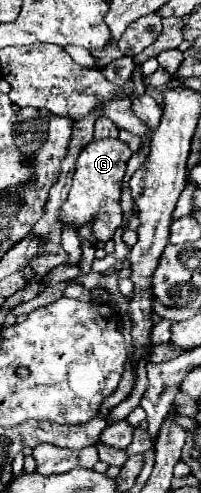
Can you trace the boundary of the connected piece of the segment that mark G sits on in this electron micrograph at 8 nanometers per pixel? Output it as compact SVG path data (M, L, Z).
M114 138L94 140L90 142L76 160L76 172L72 176L72 188L68 200L64 202L58 220L62 226L80 228L84 224L92 224L94 238L98 242L108 242L114 238L116 228L122 222L122 206L120 206L120 190L126 174L126 162L130 160L132 150Z

